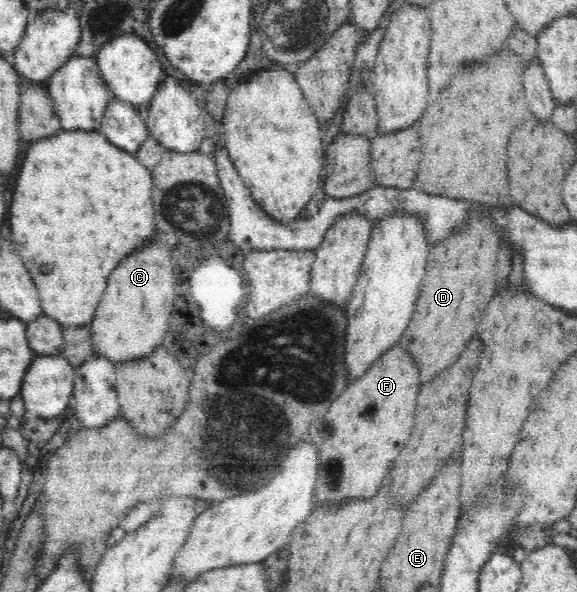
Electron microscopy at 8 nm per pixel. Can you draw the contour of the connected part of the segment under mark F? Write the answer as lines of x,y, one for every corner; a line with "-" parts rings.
393,346
393,350
381,354
375,366
370,366
361,378
347,386
329,406
327,414
313,420
306,438
319,446
321,456
315,488
319,504
339,504
349,498
369,498
377,494
391,462
411,436
419,388
417,360
401,346

